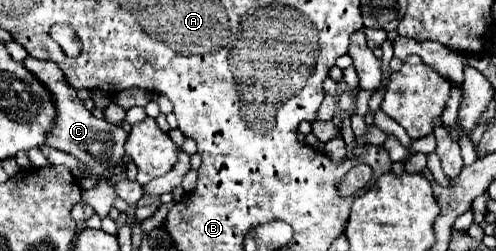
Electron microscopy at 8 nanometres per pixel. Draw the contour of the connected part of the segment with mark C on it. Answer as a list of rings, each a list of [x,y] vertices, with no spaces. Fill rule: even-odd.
[[[27,56],[23,60],[23,66],[45,86],[49,88],[49,92],[53,94],[53,102],[57,106],[57,122],[53,122],[53,130],[49,130],[49,138],[45,138],[45,144],[55,148],[55,150],[61,150],[61,152],[67,152],[75,158],[79,158],[87,170],[99,178],[107,178],[115,172],[115,148],[117,144],[125,144],[127,140],[127,132],[121,128],[121,126],[115,126],[107,120],[99,120],[95,118],[85,106],[83,102],[75,96],[75,90],[65,82],[65,76],[61,74],[59,66],[51,60],[37,60],[37,58],[31,58]]]

